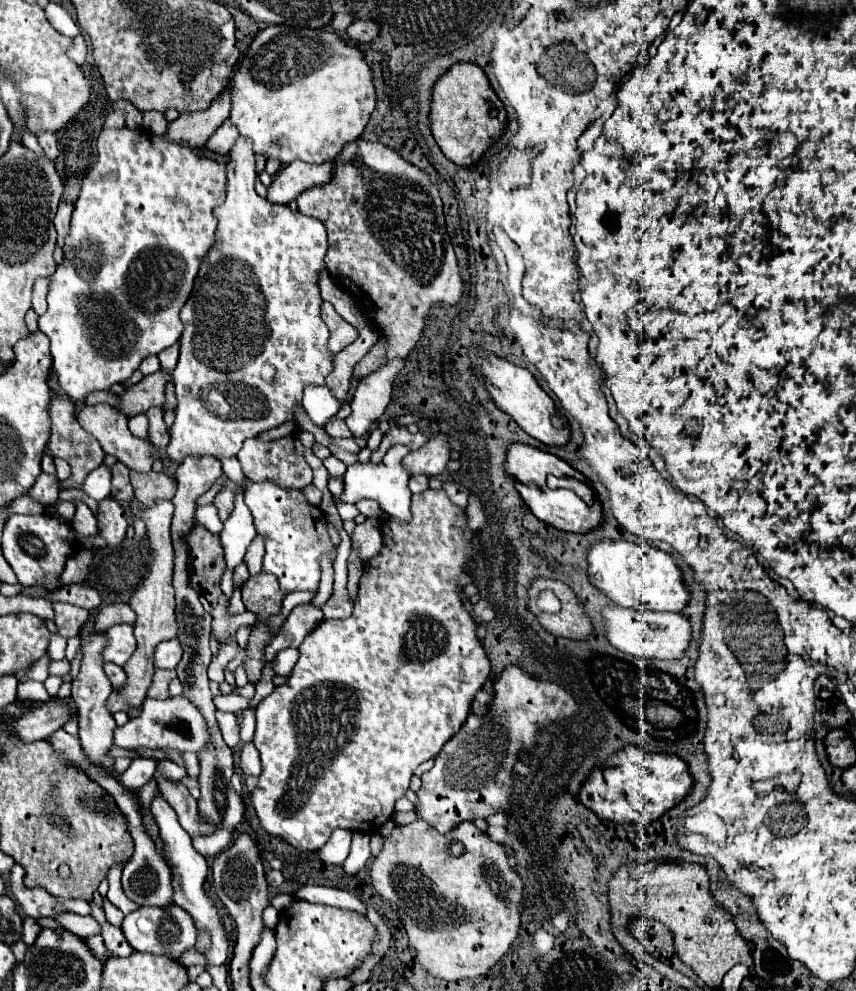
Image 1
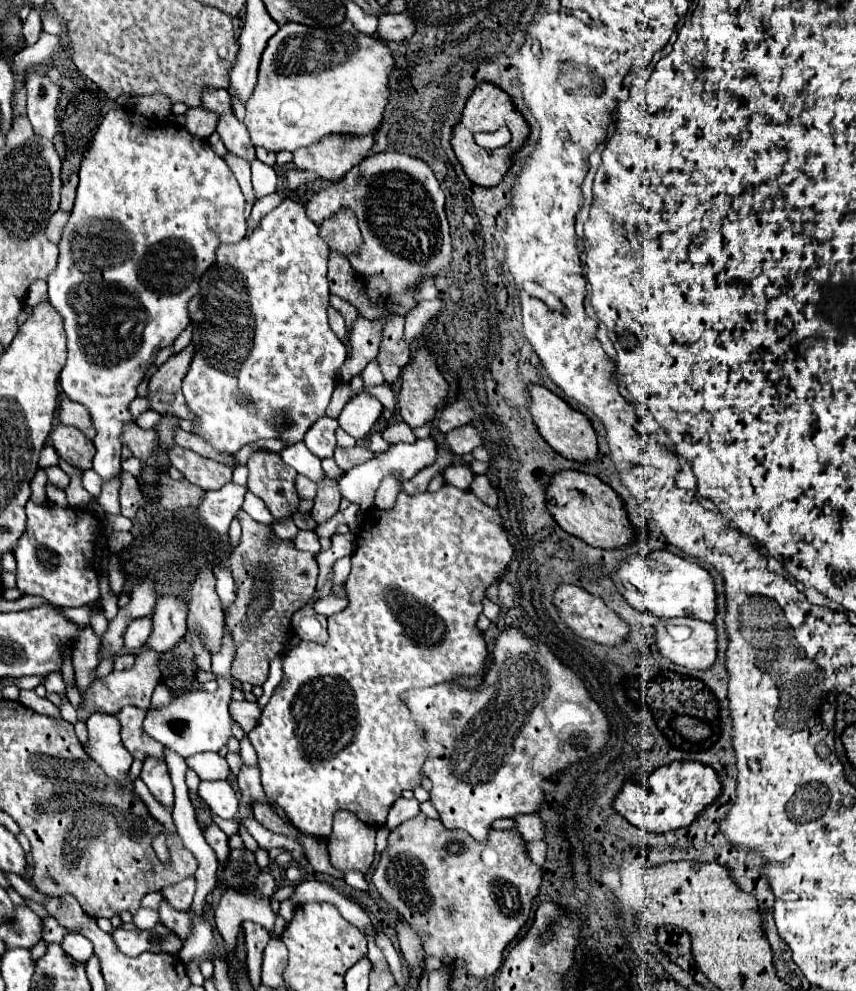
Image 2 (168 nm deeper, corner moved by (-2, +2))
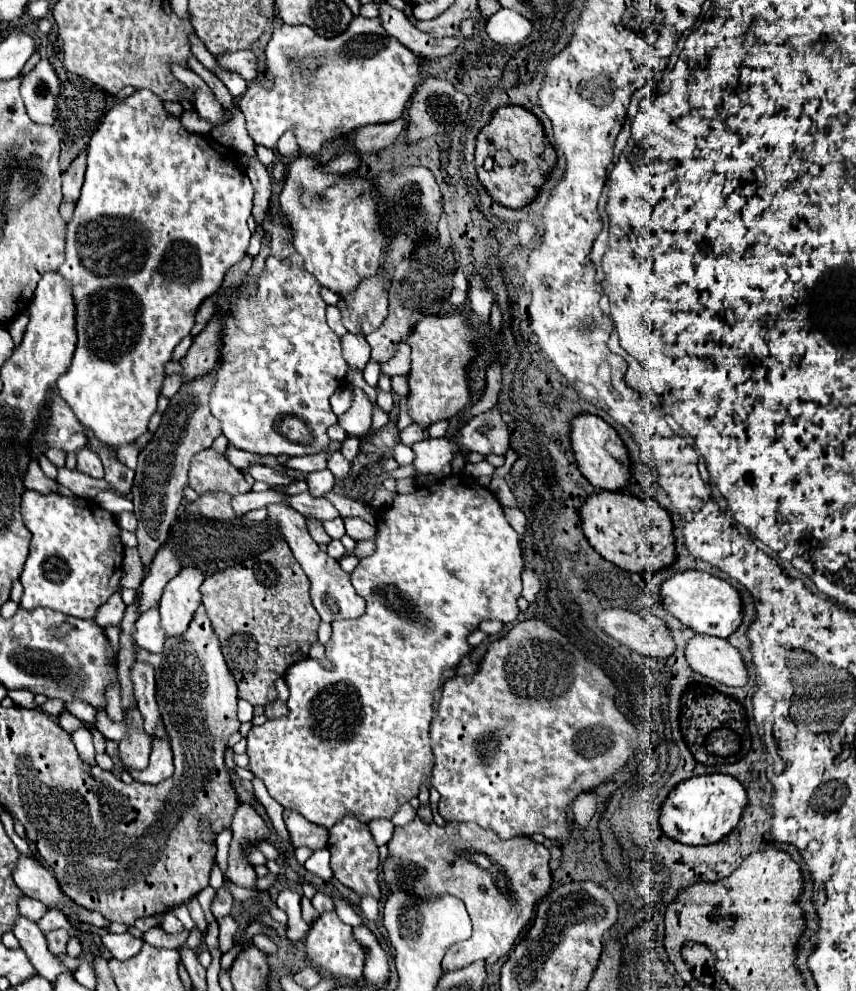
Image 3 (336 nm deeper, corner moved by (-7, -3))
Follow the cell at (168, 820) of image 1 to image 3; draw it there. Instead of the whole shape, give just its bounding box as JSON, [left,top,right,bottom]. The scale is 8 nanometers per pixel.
[126,738,174,784]

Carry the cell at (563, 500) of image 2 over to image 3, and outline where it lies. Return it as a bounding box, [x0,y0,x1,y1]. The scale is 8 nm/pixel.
[582,492,676,574]

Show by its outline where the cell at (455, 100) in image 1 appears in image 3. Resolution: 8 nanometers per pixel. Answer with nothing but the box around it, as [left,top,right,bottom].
[474,106,556,208]

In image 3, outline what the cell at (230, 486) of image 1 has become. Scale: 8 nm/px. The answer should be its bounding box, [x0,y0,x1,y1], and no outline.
[202,540,320,706]

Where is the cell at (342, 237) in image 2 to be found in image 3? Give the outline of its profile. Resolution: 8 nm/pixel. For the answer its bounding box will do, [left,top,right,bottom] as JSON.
[280,152,386,294]

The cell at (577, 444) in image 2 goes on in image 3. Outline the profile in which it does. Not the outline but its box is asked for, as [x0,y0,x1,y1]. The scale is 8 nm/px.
[572,414,632,492]

